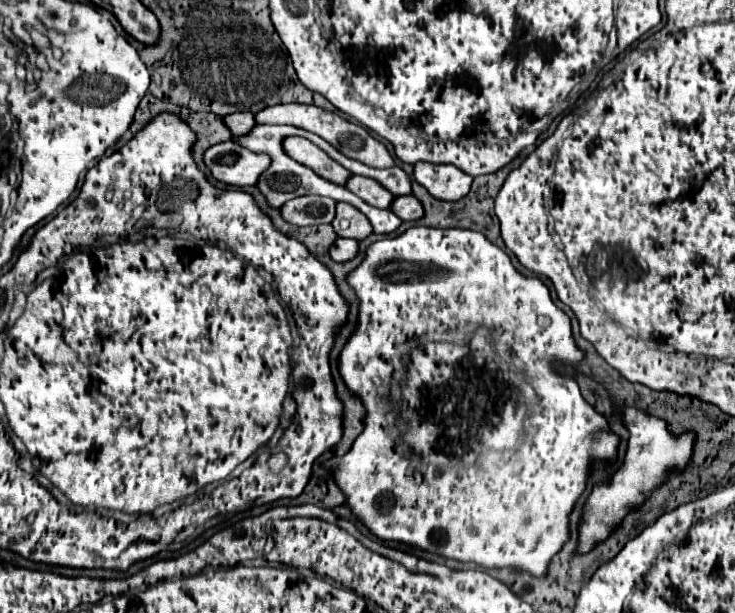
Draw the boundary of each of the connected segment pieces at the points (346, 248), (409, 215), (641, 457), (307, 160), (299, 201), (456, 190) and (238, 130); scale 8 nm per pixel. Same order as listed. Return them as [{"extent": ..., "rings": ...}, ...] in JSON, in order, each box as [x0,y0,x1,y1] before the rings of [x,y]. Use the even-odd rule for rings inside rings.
[{"extent":[329,238,359,262],"rings":[[[337,238],[337,242],[333,244],[333,250],[329,250],[329,256],[335,262],[347,262],[347,260],[353,260],[357,256],[357,248],[359,248],[357,240]]]},{"extent":[391,196,423,220],"rings":[[[397,196],[391,202],[391,210],[401,218],[401,220],[419,220],[423,216],[423,206],[421,202],[413,196]]]},{"extent":[579,408,695,552],"rings":[[[627,408],[623,412],[623,420],[627,430],[631,432],[625,462],[609,484],[595,486],[591,496],[587,498],[585,514],[579,526],[579,552],[587,552],[597,542],[605,540],[609,536],[609,530],[613,530],[631,508],[641,506],[649,492],[663,482],[665,472],[673,468],[685,468],[685,464],[689,462],[695,434],[683,434],[675,438],[661,418],[647,416],[635,408]]]},{"extent":[283,136,351,184],"rings":[[[289,136],[283,142],[285,152],[289,154],[289,158],[293,158],[295,162],[301,162],[303,166],[309,166],[311,170],[315,170],[321,178],[335,182],[335,184],[345,184],[345,180],[351,176],[341,164],[333,162],[321,148],[317,148],[313,142],[299,138],[299,136]]]},{"extent":[281,196,335,226],"rings":[[[299,196],[281,206],[281,216],[295,226],[329,224],[335,218],[335,200],[323,196]]]},{"extent":[415,162,473,202],"rings":[[[417,162],[415,166],[415,180],[433,196],[439,200],[457,202],[461,200],[469,188],[473,178],[465,172],[461,172],[453,164],[429,164],[429,162]]]},{"extent":[223,112,255,136],"rings":[[[237,112],[237,114],[229,114],[223,118],[225,126],[229,126],[231,134],[233,136],[241,136],[241,134],[247,134],[253,126],[255,126],[255,120],[253,120],[253,114],[251,112]]]}]

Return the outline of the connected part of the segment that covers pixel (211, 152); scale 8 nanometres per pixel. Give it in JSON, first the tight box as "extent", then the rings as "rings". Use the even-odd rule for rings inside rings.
{"extent":[205,142,269,186],"rings":[[[221,142],[205,150],[205,166],[211,176],[231,186],[253,186],[269,166],[267,154],[249,152],[233,142]]]}

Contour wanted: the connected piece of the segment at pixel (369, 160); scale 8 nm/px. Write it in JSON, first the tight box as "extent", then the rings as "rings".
{"extent":[255,104,393,168],"rings":[[[277,104],[277,106],[269,106],[269,108],[261,110],[261,112],[257,112],[255,118],[257,118],[257,124],[291,124],[291,126],[315,132],[323,140],[329,140],[329,144],[333,148],[341,150],[341,154],[345,154],[347,158],[365,162],[367,166],[373,166],[373,168],[389,168],[389,166],[393,166],[393,158],[387,152],[387,148],[379,140],[375,140],[363,126],[353,124],[347,118],[341,118],[335,112],[323,110],[319,106],[313,106],[313,104]]]}

